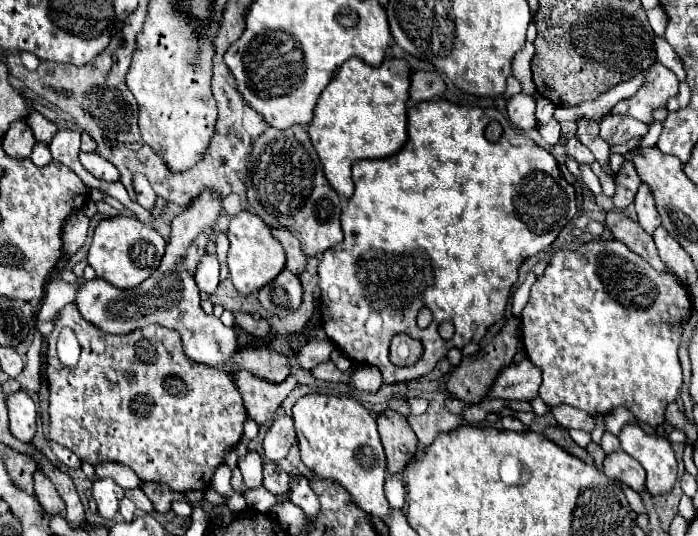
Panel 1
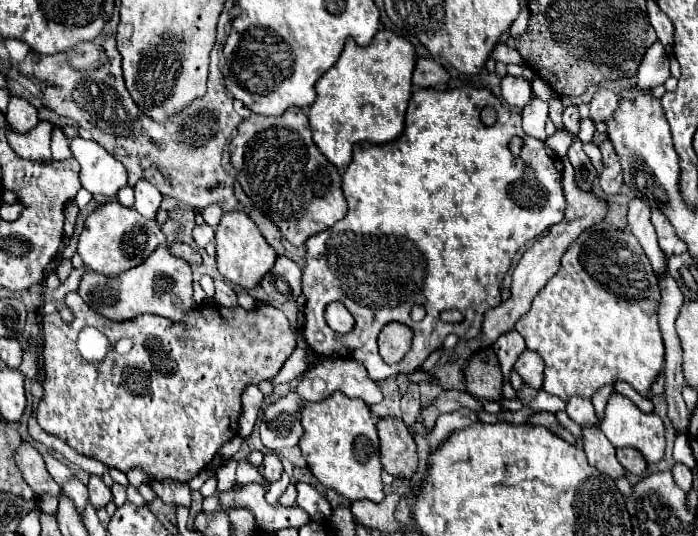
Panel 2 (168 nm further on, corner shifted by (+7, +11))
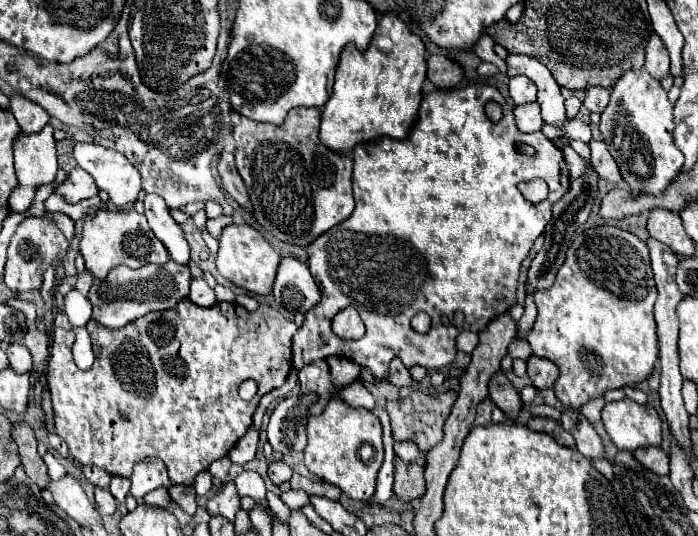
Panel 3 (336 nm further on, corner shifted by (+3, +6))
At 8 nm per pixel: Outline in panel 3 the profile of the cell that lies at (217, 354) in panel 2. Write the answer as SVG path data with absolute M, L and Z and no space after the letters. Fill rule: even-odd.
M182 298L176 310L144 314L118 330L90 320L88 332L96 360L90 370L80 370L72 358L74 332L54 328L46 380L56 412L56 432L66 440L70 456L80 464L98 466L108 474L128 478L136 462L158 456L166 462L172 484L192 484L196 474L226 456L246 434L260 398L284 384L292 368L292 336L296 330L298 326L292 320L286 320L266 304L260 304L256 312L248 312L236 302L216 302L212 308L200 308ZM246 378L258 382L258 392L250 402L238 396L238 386Z

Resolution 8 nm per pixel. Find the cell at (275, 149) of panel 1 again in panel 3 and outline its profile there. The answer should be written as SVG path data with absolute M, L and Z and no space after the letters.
M292 108L282 126L260 124L248 118L240 118L234 126L232 134L236 140L236 168L248 188L248 196L252 202L256 222L276 238L296 246L308 246L320 234L340 224L354 212L354 196L352 196L352 158L348 154L340 154L328 150L320 138L320 108Z

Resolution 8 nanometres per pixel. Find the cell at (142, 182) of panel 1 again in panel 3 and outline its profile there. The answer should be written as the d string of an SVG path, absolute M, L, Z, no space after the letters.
M146 194L144 208L146 208L144 216L148 218L152 232L156 234L156 238L160 238L160 242L164 242L170 258L178 264L188 264L190 262L190 246L184 238L182 228L170 216L166 202L156 194Z

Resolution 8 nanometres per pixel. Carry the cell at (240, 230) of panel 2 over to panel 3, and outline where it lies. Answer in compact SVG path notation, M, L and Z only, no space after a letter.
M232 224L222 230L220 250L216 254L218 272L232 284L254 292L254 294L270 294L274 284L274 272L280 264L280 254L266 242L266 238L248 224Z

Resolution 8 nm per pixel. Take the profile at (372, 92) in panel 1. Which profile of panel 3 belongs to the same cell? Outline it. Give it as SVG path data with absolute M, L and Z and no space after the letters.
M388 10L378 22L370 46L360 52L356 46L346 46L336 68L332 94L322 110L320 140L336 150L350 152L356 144L380 136L402 140L418 118L422 100L422 84L426 80L426 46L418 34Z

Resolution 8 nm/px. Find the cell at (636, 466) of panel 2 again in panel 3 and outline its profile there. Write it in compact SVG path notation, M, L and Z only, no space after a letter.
M660 446L638 448L638 450L634 450L634 456L636 456L636 460L638 460L642 466L646 466L648 470L652 470L652 472L656 472L656 474L660 474L660 476L664 476L664 474L670 472L670 470L668 470L670 458L668 458L668 454L666 454Z

